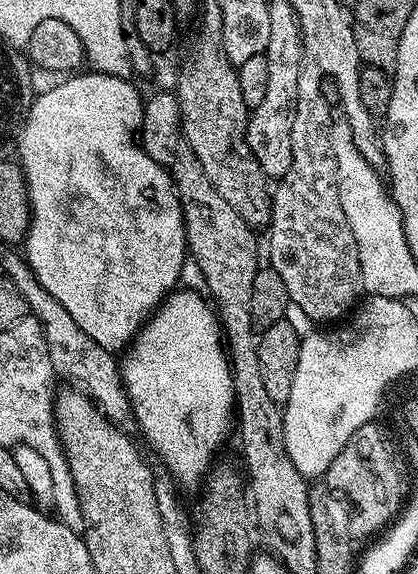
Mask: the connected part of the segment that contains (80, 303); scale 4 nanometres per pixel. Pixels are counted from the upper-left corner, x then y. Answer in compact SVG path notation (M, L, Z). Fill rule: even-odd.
M89 72L89 77L81 75L68 75L57 83L53 89L48 89L45 93L37 92L32 98L32 106L28 108L28 115L20 126L18 134L18 164L24 174L24 184L28 187L28 208L30 210L30 220L28 222L28 232L23 238L23 256L28 265L32 268L32 273L38 279L38 283L66 311L70 311L74 323L98 343L98 347L109 351L123 351L132 344L141 327L148 322L149 317L155 313L156 308L164 301L169 293L177 288L176 280L180 277L180 272L184 269L184 257L186 261L186 242L184 240L184 216L180 200L176 194L176 185L172 181L171 172L165 166L159 165L154 159L143 152L141 146L137 144L140 120L143 117L145 98L140 97L140 93L131 85L128 77L112 77L109 73Z

